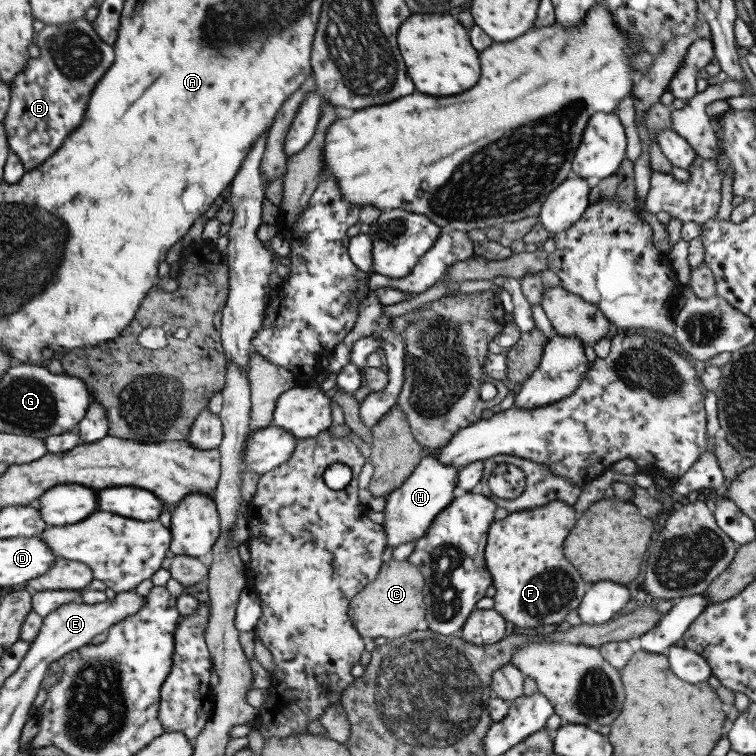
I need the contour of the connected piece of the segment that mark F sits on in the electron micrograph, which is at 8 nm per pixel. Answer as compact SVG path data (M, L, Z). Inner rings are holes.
M552 500L536 508L510 512L504 519L493 522L487 532L486 569L490 571L496 588L493 610L500 613L506 622L512 622L521 628L560 624L572 610L577 610L584 593L591 585L582 580L582 575L570 564L564 553L565 540L574 528L577 516L573 506L566 504L564 500Z

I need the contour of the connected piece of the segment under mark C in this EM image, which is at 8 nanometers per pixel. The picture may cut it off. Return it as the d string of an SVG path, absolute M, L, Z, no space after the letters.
M394 558L390 559L388 564L381 564L380 573L374 582L367 584L357 596L350 602L348 614L350 614L351 622L358 634L366 638L387 638L397 639L407 636L412 631L416 631L416 626L420 624L420 620L424 620L426 616L426 604L424 601L424 577L414 567L410 560L396 561Z

